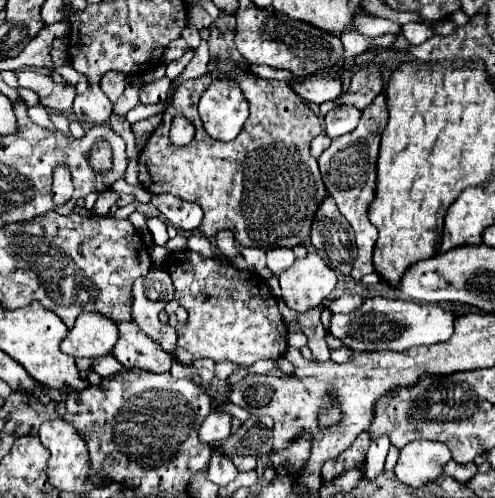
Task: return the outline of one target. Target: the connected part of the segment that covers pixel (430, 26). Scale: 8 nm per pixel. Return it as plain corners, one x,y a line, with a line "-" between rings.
416,22
416,24
406,24
402,28
402,34
408,44
422,44
426,38
432,38
434,32
434,22

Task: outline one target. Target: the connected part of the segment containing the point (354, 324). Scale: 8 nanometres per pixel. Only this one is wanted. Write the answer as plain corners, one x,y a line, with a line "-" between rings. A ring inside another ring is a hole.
368,298
360,308
348,314
332,314
330,330
334,338
342,340
352,352
376,352
394,350
404,352
412,346
430,346
436,342
446,342
454,332
454,314
442,310
436,304
414,304
404,300
388,298

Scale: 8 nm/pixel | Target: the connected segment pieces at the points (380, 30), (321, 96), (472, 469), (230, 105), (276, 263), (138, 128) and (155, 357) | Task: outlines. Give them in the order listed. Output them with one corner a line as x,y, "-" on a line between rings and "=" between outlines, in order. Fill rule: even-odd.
356,16
356,28
360,34
364,36
382,36
382,34
392,34
396,30
400,30
400,24
386,20
386,18
376,18
376,16
=
308,76
302,82
292,84
292,90
296,90
304,100
322,104
328,100
336,100
342,92
342,82
338,78
320,78
320,76
=
450,460
446,466
444,466
444,476
450,476
458,482
468,482
474,474
478,472
476,464
474,462
468,462
468,464
458,464
456,460
=
214,80
212,86
202,94
198,112
204,124
204,130
214,140
234,140
246,118
248,118
248,102
242,90
232,80
=
274,248
274,250
268,250
268,268
276,274
280,274
282,270
290,268
294,264
294,252
290,248
=
154,114
152,118
146,118
146,120
138,122
138,124
134,124
134,126
132,126
132,130
134,130
134,138
136,138
136,142
138,142
144,134
152,132
160,122
162,122
162,118
158,118
158,114
=
120,322
118,330
120,338
112,350
112,356
120,364
156,374
170,370
172,358
160,350
160,346
150,336
144,336
136,322

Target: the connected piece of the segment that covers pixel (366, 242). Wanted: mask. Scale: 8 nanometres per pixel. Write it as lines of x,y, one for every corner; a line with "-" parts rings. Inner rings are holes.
380,94
368,108
364,108
358,128
346,136
334,138
332,144
318,158
324,186
326,186
328,194
336,200
340,214
350,222
350,226
354,228
354,234
356,234
358,254
356,254
356,262
354,262
354,268
350,274
354,280
360,280
364,274
374,272
372,250
374,250
374,242
378,238
378,230
368,220
368,206
372,202
372,194
374,194
374,186
376,186
376,158
378,158
378,148
380,148
380,134
382,134
386,122
388,122
386,94

